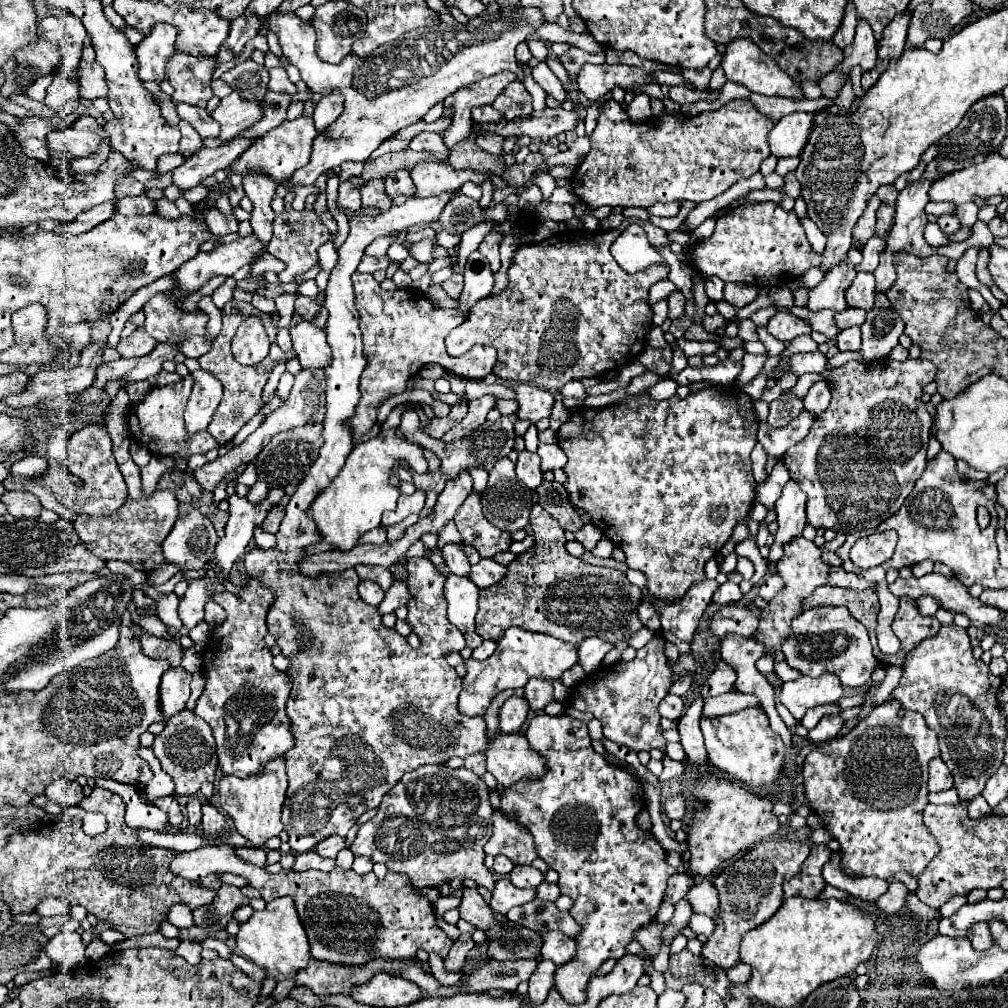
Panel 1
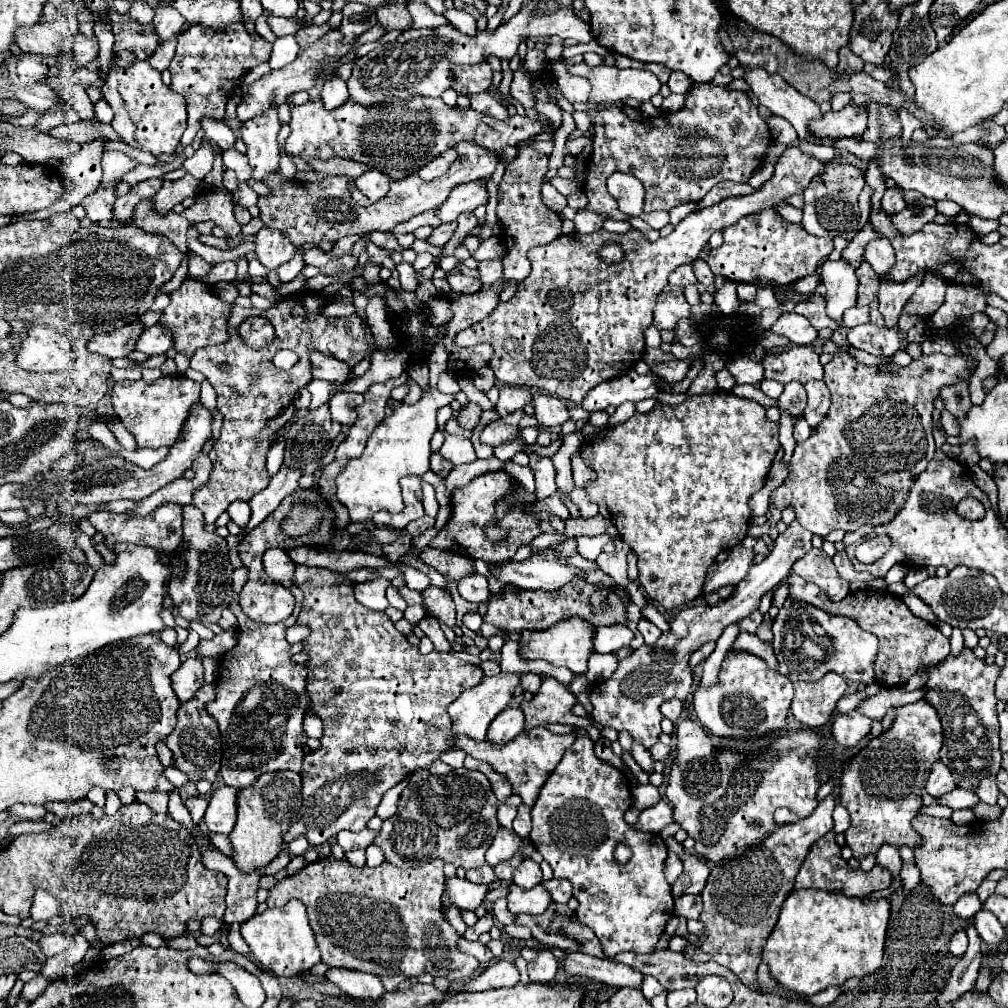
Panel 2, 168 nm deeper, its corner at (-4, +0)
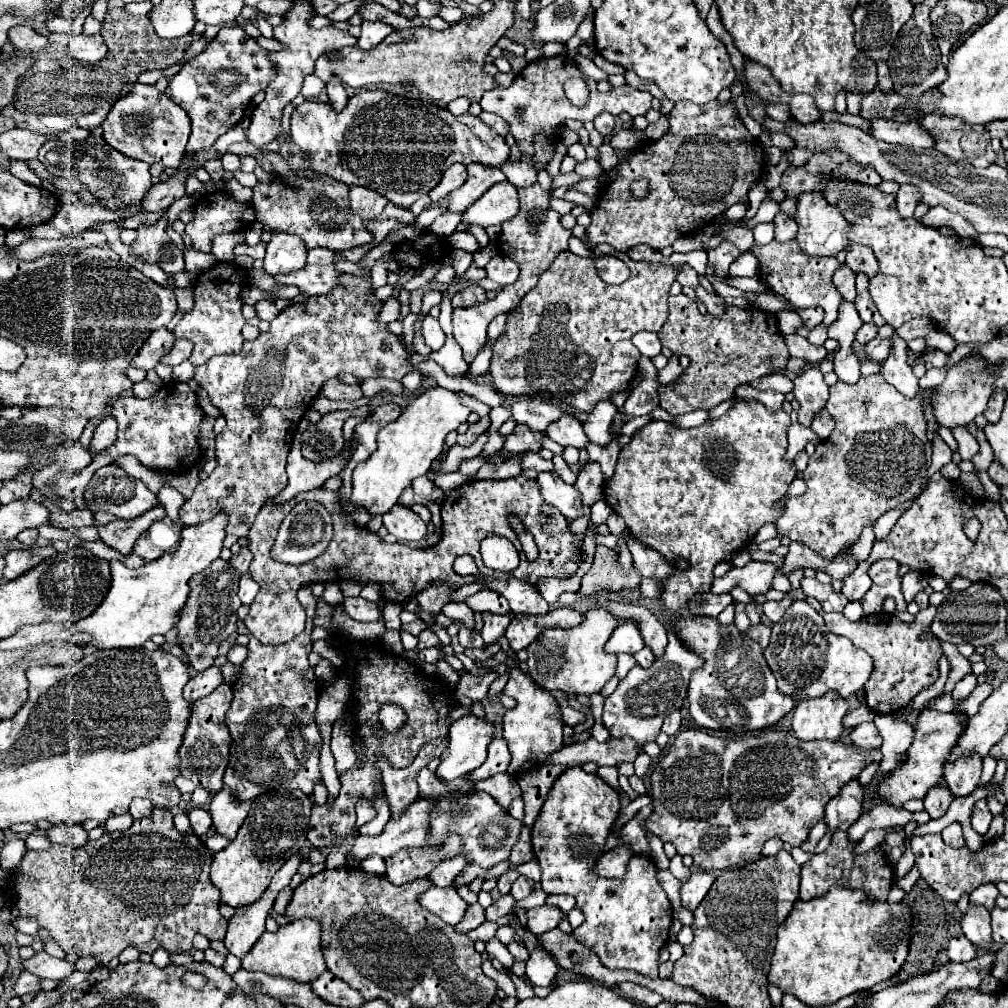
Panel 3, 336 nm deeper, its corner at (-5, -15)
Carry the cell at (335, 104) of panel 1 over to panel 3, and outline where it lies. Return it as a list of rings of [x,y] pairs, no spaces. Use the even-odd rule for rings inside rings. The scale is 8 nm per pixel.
[[[331,80],[331,84],[327,84],[325,90],[329,94],[329,104],[333,106],[333,110],[341,112],[347,106],[347,100],[349,100],[349,96],[347,96],[341,80]]]

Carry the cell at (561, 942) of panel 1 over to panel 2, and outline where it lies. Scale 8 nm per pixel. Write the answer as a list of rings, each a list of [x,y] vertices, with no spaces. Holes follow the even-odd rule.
[[[566,953],[564,955],[564,971],[570,977],[584,977],[584,979],[598,979],[602,983],[614,985],[614,987],[630,987],[630,989],[640,989],[644,975],[638,973],[636,969],[608,961],[608,959],[598,959],[586,953]]]

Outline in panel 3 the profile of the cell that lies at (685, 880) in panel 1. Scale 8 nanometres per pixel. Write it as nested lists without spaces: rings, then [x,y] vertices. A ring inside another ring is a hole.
[[[691,872],[689,880],[681,884],[681,902],[687,910],[695,912],[695,908],[701,904],[703,896],[707,894],[707,890],[711,888],[711,884],[715,882],[715,874],[713,872],[707,872],[707,874],[701,874],[701,872]]]

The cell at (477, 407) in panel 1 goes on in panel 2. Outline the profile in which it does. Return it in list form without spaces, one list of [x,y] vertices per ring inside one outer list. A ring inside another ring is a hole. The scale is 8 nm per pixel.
[[[504,385],[500,389],[500,399],[496,405],[496,411],[506,417],[518,409],[524,409],[526,405],[532,405],[532,391],[530,389],[522,389],[522,387],[512,387],[512,385]]]

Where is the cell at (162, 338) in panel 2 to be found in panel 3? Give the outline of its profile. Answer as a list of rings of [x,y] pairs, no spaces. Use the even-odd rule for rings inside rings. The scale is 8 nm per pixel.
[[[185,338],[175,340],[175,344],[173,344],[171,352],[169,352],[167,356],[163,356],[163,358],[161,358],[161,364],[167,364],[167,366],[177,366],[177,364],[181,364],[183,360],[187,360],[187,358],[189,358],[191,348],[193,348],[191,340],[185,340]]]

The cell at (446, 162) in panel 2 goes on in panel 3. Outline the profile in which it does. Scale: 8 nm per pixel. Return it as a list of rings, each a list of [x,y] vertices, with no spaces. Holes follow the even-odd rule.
[[[451,164],[451,166],[445,170],[441,182],[429,192],[429,198],[431,198],[431,200],[441,200],[441,198],[447,196],[451,190],[459,188],[465,178],[467,178],[465,166],[463,166],[463,164]]]

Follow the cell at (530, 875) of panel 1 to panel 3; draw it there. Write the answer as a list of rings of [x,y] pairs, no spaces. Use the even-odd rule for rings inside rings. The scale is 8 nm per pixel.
[[[519,876],[519,878],[513,882],[511,896],[513,896],[515,900],[523,900],[523,898],[527,898],[531,892],[533,892],[533,880],[531,880],[531,878],[527,878],[527,876]]]

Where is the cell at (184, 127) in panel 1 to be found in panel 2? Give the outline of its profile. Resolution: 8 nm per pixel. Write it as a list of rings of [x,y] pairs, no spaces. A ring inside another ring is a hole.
[[[240,21],[218,33],[216,29],[204,29],[204,25],[192,25],[186,33],[178,37],[176,55],[170,63],[172,89],[182,93],[188,105],[188,129],[182,135],[182,145],[190,145],[200,129],[202,118],[222,120],[228,99],[240,85],[242,77],[256,65],[270,59],[272,43],[264,37],[252,37]]]

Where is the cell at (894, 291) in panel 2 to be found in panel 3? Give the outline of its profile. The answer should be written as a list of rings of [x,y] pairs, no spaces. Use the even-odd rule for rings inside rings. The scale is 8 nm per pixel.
[[[893,332],[891,340],[891,354],[883,364],[883,378],[895,386],[901,394],[905,396],[915,396],[915,390],[919,390],[917,378],[911,372],[909,366],[909,356],[907,356],[907,344],[903,338],[897,336],[897,332]]]

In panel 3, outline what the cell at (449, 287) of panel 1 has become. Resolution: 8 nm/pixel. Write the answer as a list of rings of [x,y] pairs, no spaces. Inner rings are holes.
[[[469,286],[469,288],[461,290],[461,292],[457,292],[451,302],[457,308],[457,306],[473,306],[473,304],[479,304],[479,302],[485,302],[485,300],[487,298],[485,298],[485,290],[483,288]]]

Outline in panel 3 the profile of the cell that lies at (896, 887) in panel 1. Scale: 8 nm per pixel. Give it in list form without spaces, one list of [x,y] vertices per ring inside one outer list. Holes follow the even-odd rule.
[[[905,850],[903,852],[903,856],[901,856],[901,860],[897,862],[897,864],[893,864],[893,872],[895,872],[895,876],[897,878],[903,878],[903,876],[907,876],[907,872],[911,870],[914,866],[915,857],[911,850]]]

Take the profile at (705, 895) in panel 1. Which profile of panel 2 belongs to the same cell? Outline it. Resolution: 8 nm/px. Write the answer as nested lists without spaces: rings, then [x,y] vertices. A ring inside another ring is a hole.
[[[682,895],[676,899],[676,913],[684,915],[686,919],[698,919],[702,911],[702,897],[700,895]]]

